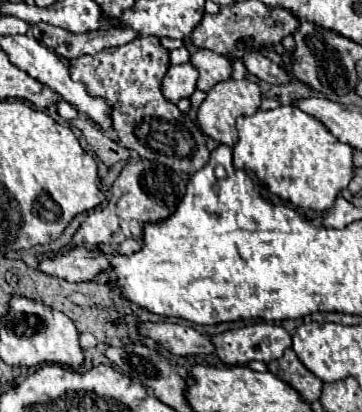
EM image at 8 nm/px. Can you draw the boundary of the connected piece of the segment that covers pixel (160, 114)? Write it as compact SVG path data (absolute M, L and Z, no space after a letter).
M138 37L122 47L110 47L96 55L70 61L70 77L86 85L90 97L102 97L110 107L116 143L136 151L142 159L158 161L176 173L192 175L210 157L206 135L162 93L162 77L170 67L170 51L158 37Z

